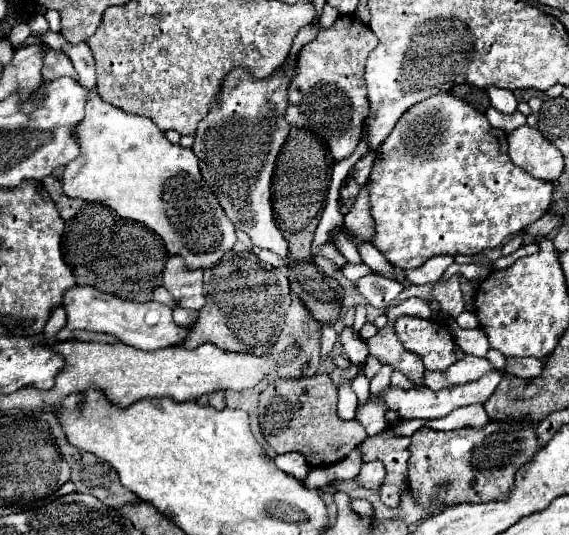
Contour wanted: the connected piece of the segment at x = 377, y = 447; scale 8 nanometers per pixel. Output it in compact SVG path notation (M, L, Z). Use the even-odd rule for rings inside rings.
M390 428L362 442L364 462L380 460L386 466L386 480L380 488L380 498L386 506L398 506L400 492L408 488L406 484L406 476L408 476L406 462L410 456L408 444L410 444L410 438L392 436Z

